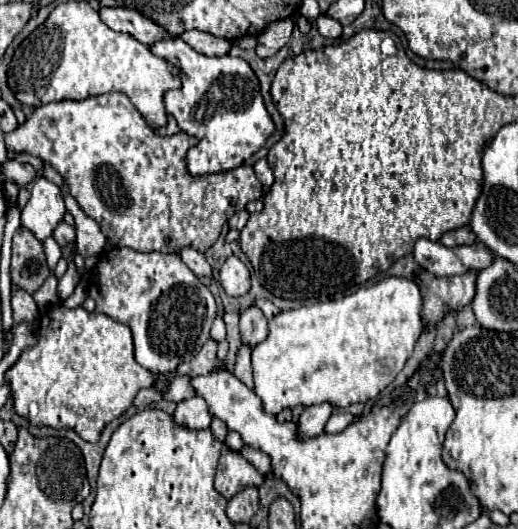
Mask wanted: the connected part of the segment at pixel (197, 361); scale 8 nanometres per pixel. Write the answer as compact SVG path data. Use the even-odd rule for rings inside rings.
M208 339L204 343L204 347L200 349L200 353L192 361L178 365L178 375L188 375L188 377L204 375L204 373L216 369L216 365L218 365L218 359L216 359L216 341Z

